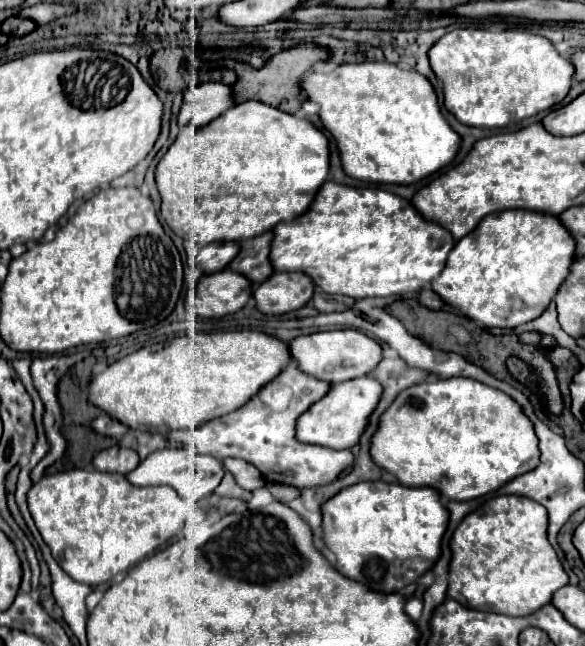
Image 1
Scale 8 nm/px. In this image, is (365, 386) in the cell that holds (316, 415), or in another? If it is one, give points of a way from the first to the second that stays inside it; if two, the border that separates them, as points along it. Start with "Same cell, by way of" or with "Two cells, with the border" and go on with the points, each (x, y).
Same cell, by way of (349, 387)

